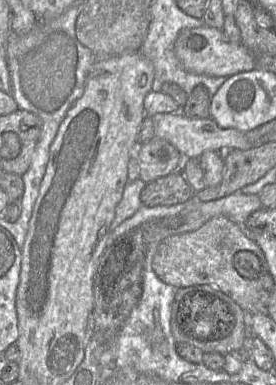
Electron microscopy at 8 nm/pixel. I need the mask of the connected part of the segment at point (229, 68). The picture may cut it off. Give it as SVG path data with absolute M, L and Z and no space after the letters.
M206 25L183 29L175 42L175 54L183 68L195 74L230 77L255 69L255 61L242 43L233 43L225 36L223 30Z

